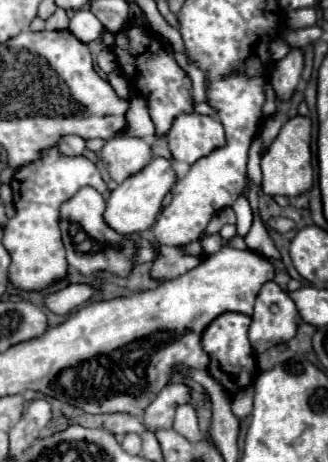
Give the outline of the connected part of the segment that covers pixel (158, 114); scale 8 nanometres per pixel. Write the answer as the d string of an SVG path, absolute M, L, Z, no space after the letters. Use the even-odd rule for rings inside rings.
M131 23L117 33L103 29L103 45L115 53L123 75L141 93L141 97L145 97L151 121L155 123L155 135L165 137L171 129L171 121L175 121L175 117L179 117L179 113L193 113L195 99L193 99L189 75L179 67L173 53L169 49L165 49L159 43L159 39L155 39L147 31L147 25ZM131 31L133 31L133 37L129 35Z

